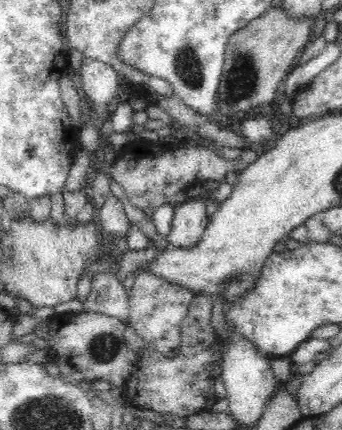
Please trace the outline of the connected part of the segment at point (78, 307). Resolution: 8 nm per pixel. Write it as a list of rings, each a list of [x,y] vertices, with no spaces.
[[[108,262],[108,264],[102,264],[102,266],[96,267],[101,267],[101,269],[95,270],[95,268],[92,268],[90,276],[92,280],[92,290],[90,290],[88,298],[82,300],[82,302],[78,298],[74,298],[69,300],[69,302],[58,304],[58,306],[54,307],[56,316],[60,316],[63,313],[98,313],[118,318],[118,320],[122,321],[125,326],[127,326],[127,324],[131,323],[129,318],[128,291],[124,288],[122,282],[120,282],[120,280],[118,280],[115,276],[116,269],[113,268],[113,265],[110,262]]]

